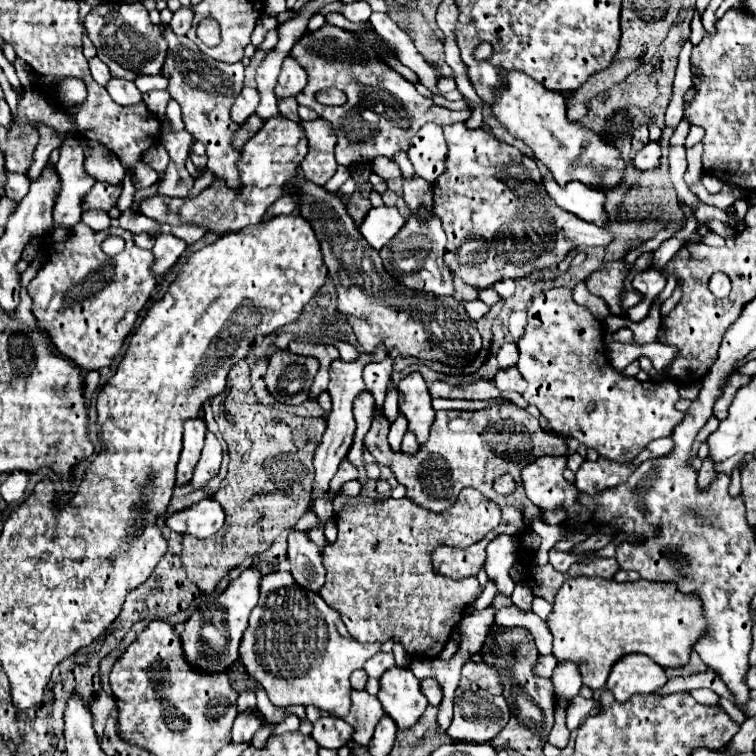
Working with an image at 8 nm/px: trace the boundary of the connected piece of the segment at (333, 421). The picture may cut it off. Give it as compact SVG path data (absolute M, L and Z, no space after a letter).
M379 346L375 348L373 354L365 354L365 352L359 352L359 358L355 362L345 362L341 358L333 360L331 362L331 382L327 386L327 392L331 394L333 398L333 410L331 414L327 416L327 428L323 432L323 438L319 442L319 446L315 448L315 454L313 454L313 466L315 466L315 480L313 480L313 500L321 498L327 490L329 490L329 480L335 476L341 460L347 456L349 448L351 448L351 442L353 442L353 432L355 432L355 420L353 420L353 402L355 402L355 396L359 396L359 392L363 392L365 384L363 384L363 378L361 378L361 372L365 368L365 364L369 362L379 362L387 356L387 348Z

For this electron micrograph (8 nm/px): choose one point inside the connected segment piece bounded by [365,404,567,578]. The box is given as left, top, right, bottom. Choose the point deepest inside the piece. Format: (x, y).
(464, 449)

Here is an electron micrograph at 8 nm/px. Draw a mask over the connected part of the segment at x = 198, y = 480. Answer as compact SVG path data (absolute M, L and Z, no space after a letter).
M207 432L201 460L193 472L193 480L191 480L193 488L203 488L213 476L219 474L219 466L221 466L221 444L213 432Z

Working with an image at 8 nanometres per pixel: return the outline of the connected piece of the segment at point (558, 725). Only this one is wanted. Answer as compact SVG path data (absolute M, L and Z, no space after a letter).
M561 702L555 706L555 726L551 730L549 742L557 748L565 748L569 742L569 730L565 724L565 708L567 708L567 702Z

